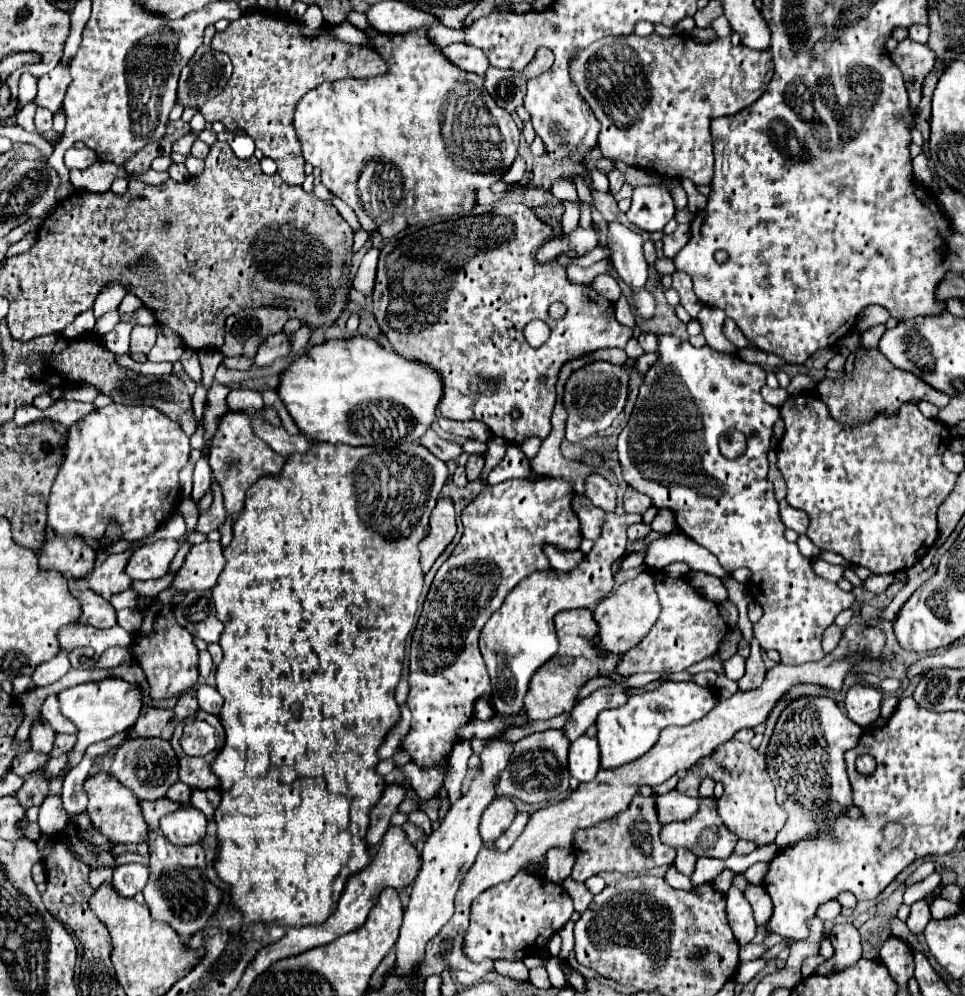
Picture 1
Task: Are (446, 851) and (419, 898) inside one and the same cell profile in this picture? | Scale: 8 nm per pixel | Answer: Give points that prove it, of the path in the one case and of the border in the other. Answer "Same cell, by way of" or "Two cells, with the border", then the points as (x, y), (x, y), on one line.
Same cell, by way of (434, 874)

